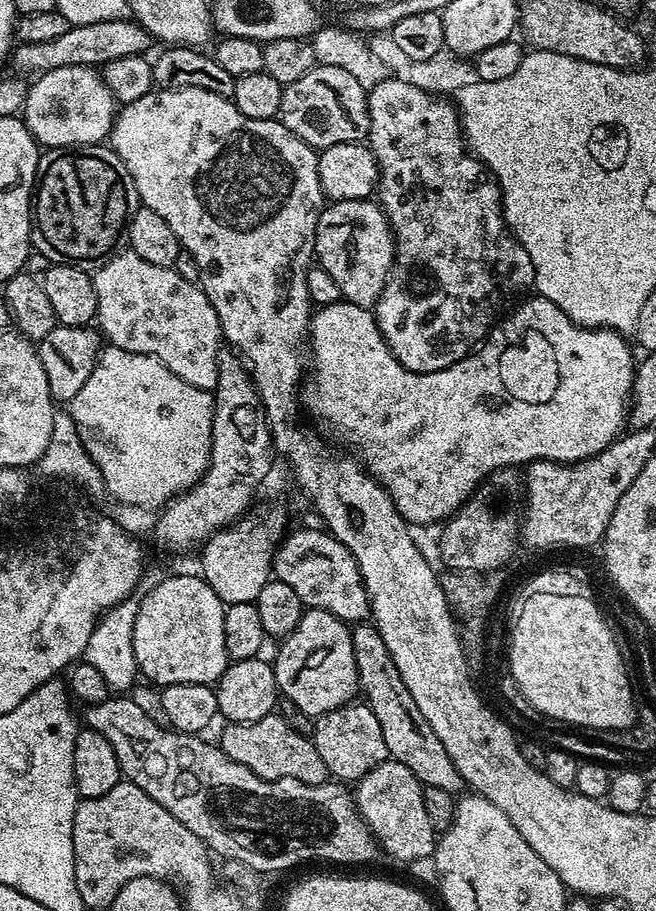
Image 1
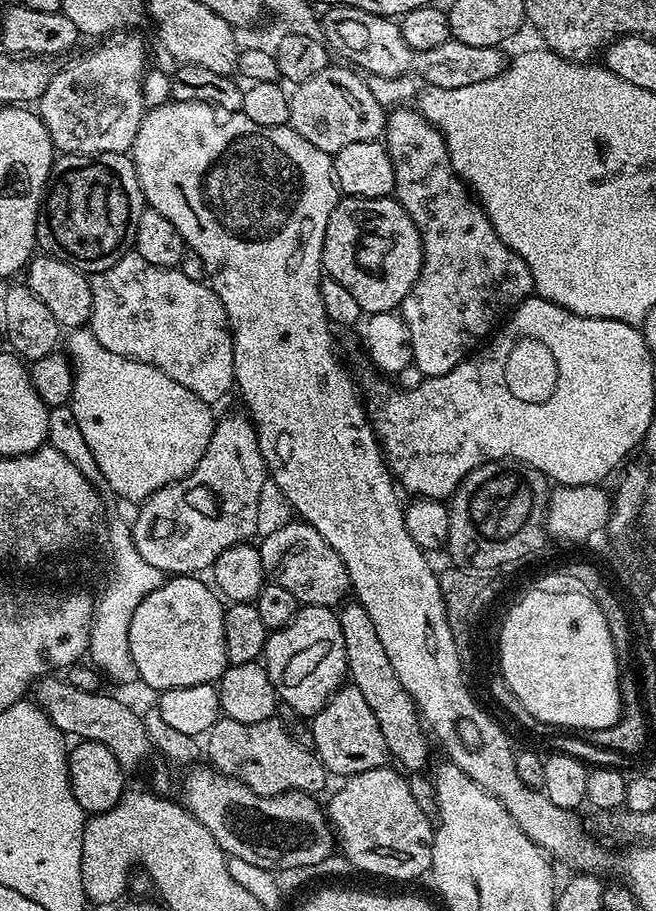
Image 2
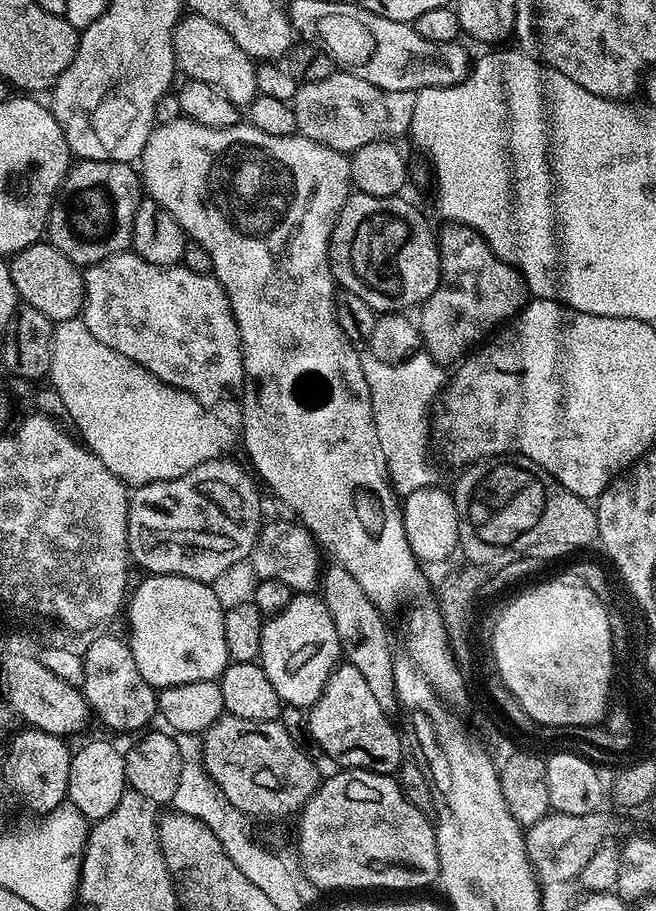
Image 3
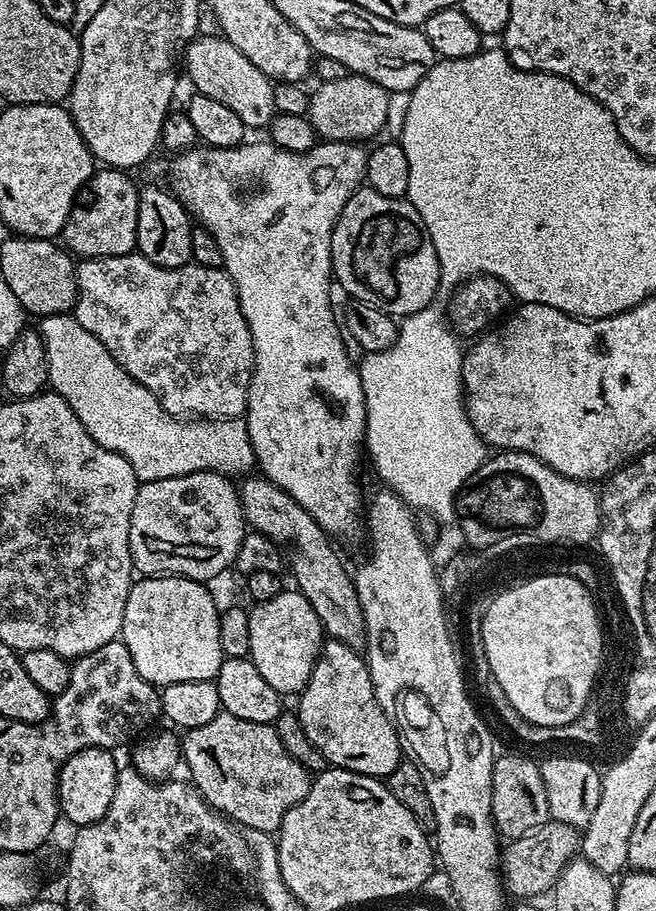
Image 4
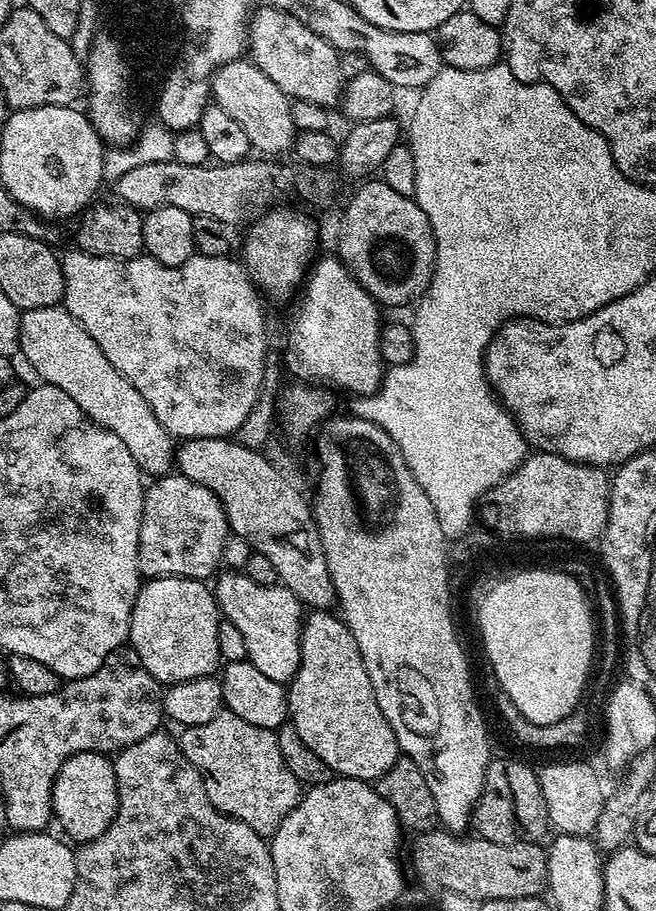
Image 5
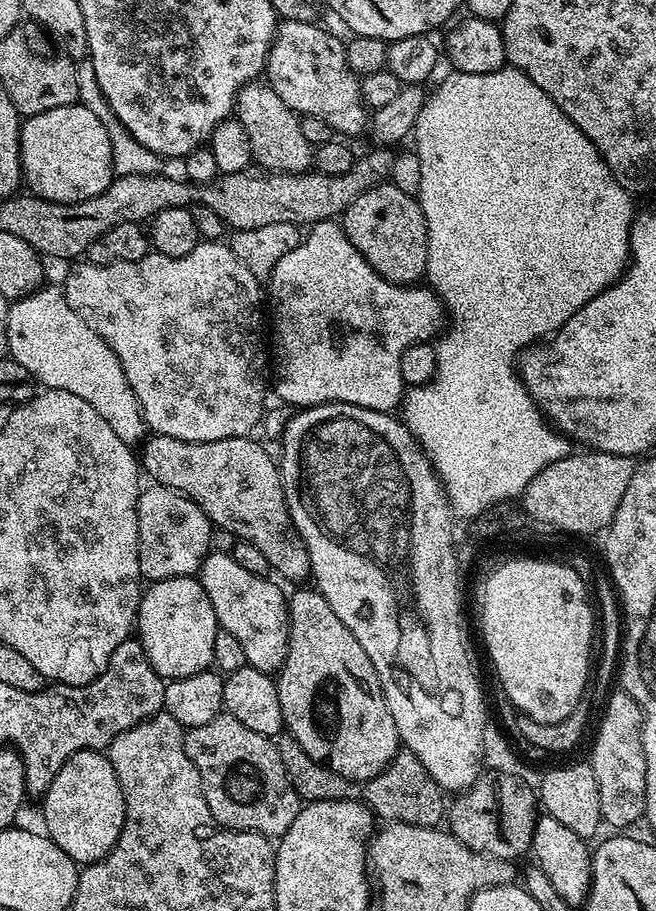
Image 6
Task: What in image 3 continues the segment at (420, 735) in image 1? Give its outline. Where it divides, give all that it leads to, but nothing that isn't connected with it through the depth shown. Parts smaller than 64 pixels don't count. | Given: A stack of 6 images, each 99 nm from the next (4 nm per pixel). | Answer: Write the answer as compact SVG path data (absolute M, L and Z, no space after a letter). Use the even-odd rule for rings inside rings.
M339 566L325 567L318 585L322 593L324 605L330 610L330 618L334 620L334 630L338 632L338 642L343 659L350 666L355 666L362 673L362 679L370 685L378 706L389 714L397 711L396 691L394 690L394 672L392 665L392 646L388 642L388 624L385 613L366 598L362 586L346 569Z

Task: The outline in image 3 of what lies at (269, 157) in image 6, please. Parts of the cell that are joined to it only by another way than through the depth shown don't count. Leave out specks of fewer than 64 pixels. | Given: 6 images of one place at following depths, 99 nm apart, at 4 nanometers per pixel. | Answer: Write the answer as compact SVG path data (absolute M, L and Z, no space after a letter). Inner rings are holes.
M195 14L181 15L172 32L172 49L176 55L176 67L185 72L188 80L206 82L220 89L237 106L247 106L256 99L256 64L252 57L222 30L222 26L214 26L210 18L202 18Z

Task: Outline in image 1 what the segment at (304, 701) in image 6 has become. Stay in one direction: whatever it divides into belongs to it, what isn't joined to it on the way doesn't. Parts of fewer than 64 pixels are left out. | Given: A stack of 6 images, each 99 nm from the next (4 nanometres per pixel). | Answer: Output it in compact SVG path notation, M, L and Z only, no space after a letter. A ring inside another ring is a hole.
M349 702L315 717L310 737L312 745L318 750L318 758L326 762L329 777L340 782L359 782L366 773L374 770L384 760L389 759L386 738L382 738L382 726L374 718L367 702Z

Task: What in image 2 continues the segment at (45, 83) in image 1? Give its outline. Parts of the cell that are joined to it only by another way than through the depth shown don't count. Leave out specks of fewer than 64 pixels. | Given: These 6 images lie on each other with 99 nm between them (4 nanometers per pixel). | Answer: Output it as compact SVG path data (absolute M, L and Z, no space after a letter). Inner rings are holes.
M124 36L109 48L100 48L77 64L61 67L60 73L46 86L46 94L38 101L38 115L52 139L52 147L60 154L83 154L92 156L95 152L127 153L138 132L140 119L144 117L144 40L140 36Z

